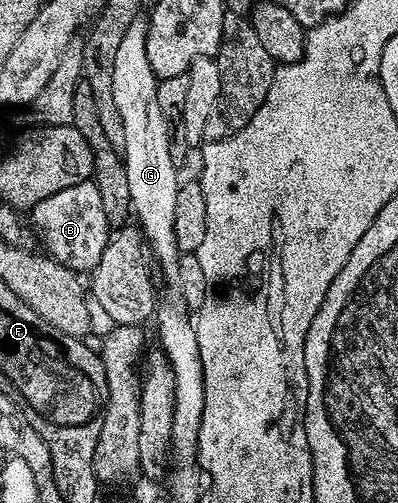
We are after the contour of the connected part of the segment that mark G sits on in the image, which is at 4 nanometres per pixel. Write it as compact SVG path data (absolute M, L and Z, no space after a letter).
M137 17L132 20L120 46L116 52L115 63L112 66L112 96L115 107L119 109L120 135L124 137L122 154L125 158L127 169L127 196L130 197L134 211L140 221L139 226L143 236L152 240L153 258L157 266L164 263L164 259L180 259L182 254L177 245L176 217L177 193L180 191L181 182L178 181L179 170L170 158L171 128L161 106L158 104L157 85L159 78L153 73L148 59L148 22L145 18Z

